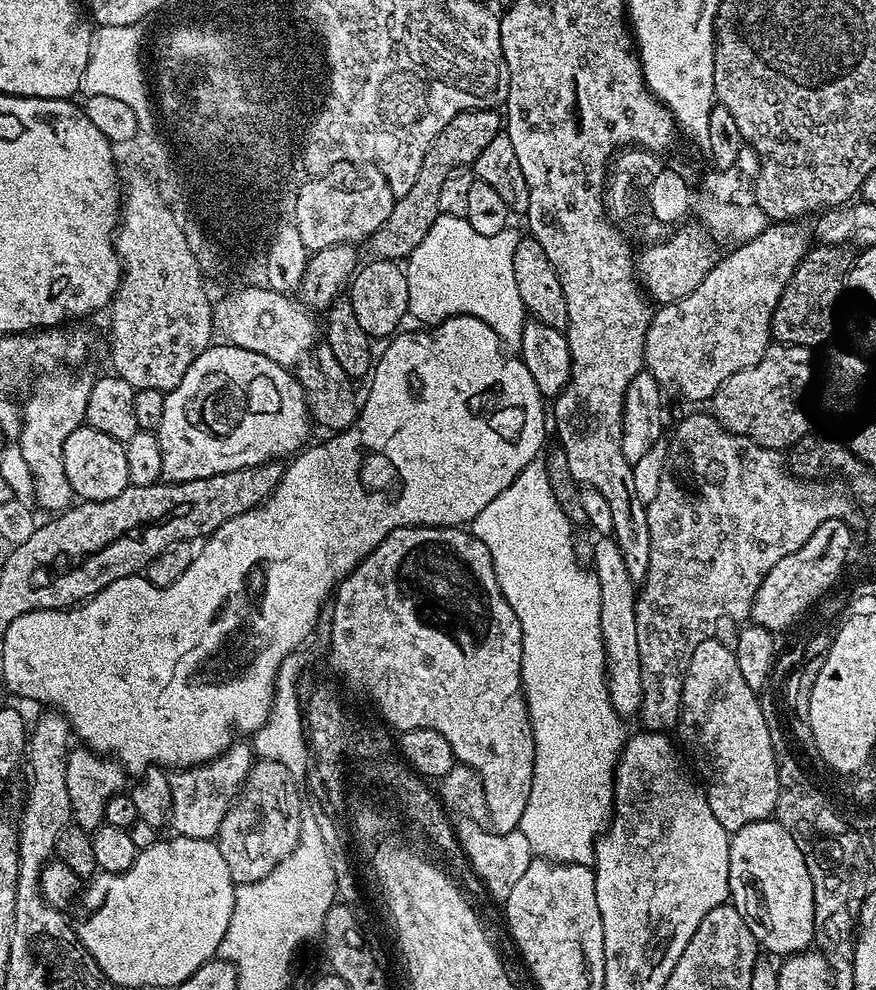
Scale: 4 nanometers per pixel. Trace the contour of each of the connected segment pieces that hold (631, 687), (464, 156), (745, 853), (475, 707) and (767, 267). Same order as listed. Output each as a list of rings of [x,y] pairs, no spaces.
[[[599,537],[594,543],[593,556],[590,566],[599,582],[599,605],[601,607],[601,625],[604,644],[604,653],[607,656],[608,666],[608,693],[611,704],[621,717],[637,715],[641,706],[642,674],[641,663],[638,655],[638,628],[636,616],[636,598],[638,595],[637,585],[634,584],[627,573],[626,562],[622,560],[622,553],[612,537]]]
[[[479,108],[477,112],[460,112],[446,126],[442,126],[442,134],[434,138],[430,150],[426,150],[426,158],[418,170],[418,178],[414,178],[414,186],[410,186],[407,194],[402,194],[392,205],[387,222],[368,237],[366,247],[377,260],[403,261],[426,238],[430,226],[434,226],[436,217],[441,215],[438,206],[438,193],[442,191],[442,182],[455,168],[467,168],[475,165],[478,154],[502,131],[502,116],[499,111]]]
[[[775,818],[750,822],[750,826],[731,833],[730,839],[728,890],[736,909],[746,918],[746,926],[750,926],[756,943],[765,953],[773,952],[768,954],[779,958],[809,951],[816,938],[814,886],[798,842],[794,842]]]
[[[460,526],[455,528],[399,528],[389,534],[349,576],[340,581],[330,604],[330,612],[331,608],[333,670],[346,683],[361,688],[376,703],[377,710],[384,715],[383,723],[385,725],[400,732],[409,732],[415,728],[438,730],[438,734],[442,734],[442,738],[446,738],[446,742],[450,742],[450,750],[454,750],[457,761],[470,765],[482,778],[482,786],[486,786],[486,806],[492,831],[517,831],[522,814],[526,811],[526,802],[530,802],[536,747],[532,737],[532,719],[528,717],[528,703],[524,697],[524,683],[520,677],[522,626],[518,622],[514,610],[510,610],[510,602],[506,602],[506,598],[498,586],[490,550],[486,550],[483,542],[477,536],[472,535],[471,531]]]
[[[772,222],[768,227],[762,230],[762,234],[758,234],[750,242],[741,244],[731,249],[729,256],[721,255],[717,259],[716,265],[710,270],[710,274],[706,274],[706,278],[702,278],[702,282],[698,286],[698,290],[694,290],[690,294],[686,294],[686,298],[675,300],[673,304],[661,304],[653,311],[652,321],[648,323],[646,330],[646,342],[644,343],[644,368],[658,382],[658,386],[665,392],[673,392],[676,396],[681,396],[684,400],[704,400],[711,401],[712,395],[718,391],[726,381],[734,374],[738,374],[738,370],[746,370],[750,366],[754,366],[766,354],[766,350],[770,347],[770,337],[772,334],[772,315],[778,306],[778,298],[782,298],[782,290],[786,290],[786,282],[790,282],[790,278],[794,274],[794,270],[799,266],[801,258],[809,250],[808,236],[804,233],[804,228],[800,222]]]

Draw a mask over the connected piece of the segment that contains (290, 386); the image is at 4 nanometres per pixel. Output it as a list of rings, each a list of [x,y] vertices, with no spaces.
[[[227,342],[213,343],[194,358],[182,382],[165,395],[162,422],[155,431],[162,446],[162,477],[183,486],[191,480],[199,482],[230,470],[280,462],[283,456],[295,457],[309,443],[308,424],[310,411],[304,387],[289,369],[278,362],[270,362],[270,358],[262,354],[254,354],[254,350],[242,350]]]

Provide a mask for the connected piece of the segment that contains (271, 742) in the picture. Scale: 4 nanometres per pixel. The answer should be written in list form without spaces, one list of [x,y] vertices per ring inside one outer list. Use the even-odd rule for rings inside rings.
[[[300,650],[291,652],[282,662],[280,672],[276,676],[276,693],[272,699],[272,709],[268,715],[268,721],[254,733],[250,740],[257,757],[273,760],[282,766],[286,766],[286,770],[290,770],[290,774],[297,778],[304,778],[306,776],[310,761],[309,743],[306,739],[305,729],[305,709],[302,707],[302,692],[300,696],[300,688],[296,685],[300,680],[300,675],[304,672],[304,667],[308,664],[307,658],[302,653],[303,651]]]

